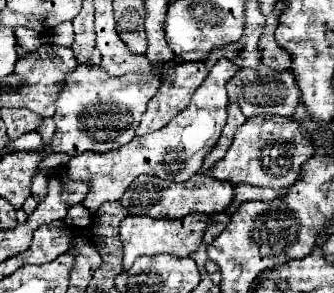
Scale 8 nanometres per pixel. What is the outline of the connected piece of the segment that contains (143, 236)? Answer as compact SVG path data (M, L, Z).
M127 216L121 222L121 242L125 248L123 256L123 270L129 270L135 262L137 256L149 254L171 254L185 258L191 252L195 252L203 240L203 232L207 228L207 218L205 216L191 216L191 218L181 218L181 220L155 220L155 218L143 218L143 216Z

